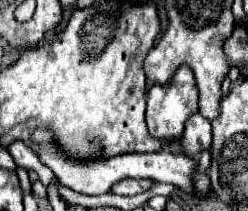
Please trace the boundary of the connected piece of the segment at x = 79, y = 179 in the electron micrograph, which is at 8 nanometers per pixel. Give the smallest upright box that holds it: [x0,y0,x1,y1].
[30,131,196,195]

